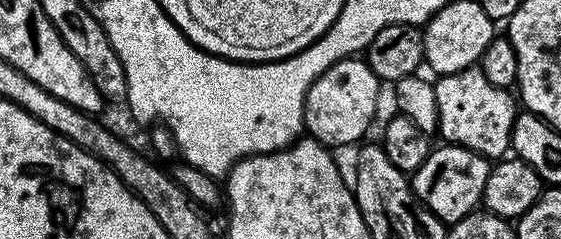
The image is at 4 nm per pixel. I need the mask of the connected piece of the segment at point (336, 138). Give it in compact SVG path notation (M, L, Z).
M363 57L343 58L338 64L326 68L310 92L306 92L304 105L304 129L316 141L329 148L359 143L376 118L376 105L380 102L382 81L371 71Z

